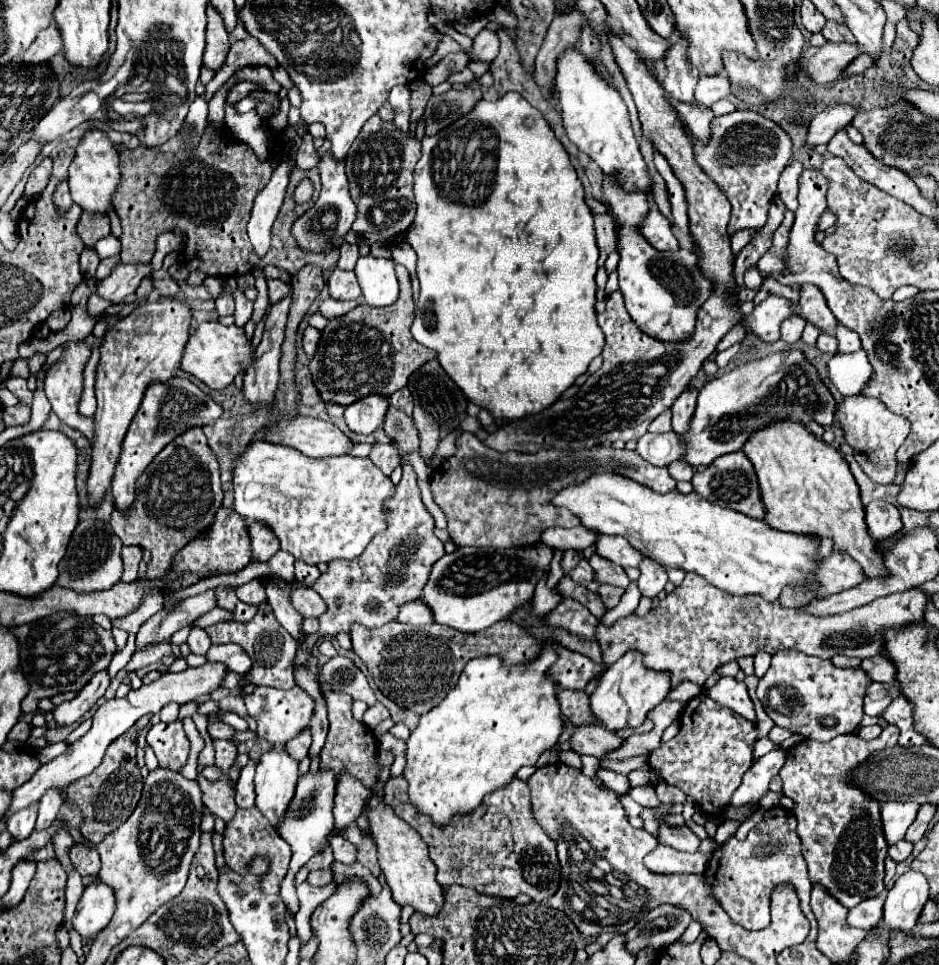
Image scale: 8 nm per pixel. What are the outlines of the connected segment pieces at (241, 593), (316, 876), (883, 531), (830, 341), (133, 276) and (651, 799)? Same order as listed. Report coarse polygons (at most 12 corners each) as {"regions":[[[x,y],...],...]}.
{"regions":[[[260,581],[236,589],[236,597],[250,605],[266,601]],[[330,869],[310,871],[310,885],[326,885],[332,879]],[[886,501],[866,505],[874,541],[902,529],[900,511]],[[820,333],[816,347],[822,353],[838,353],[836,337]],[[118,263],[98,295],[120,305],[150,273],[150,265]],[[655,786],[633,788],[628,793],[642,806],[649,808],[660,804]]]}

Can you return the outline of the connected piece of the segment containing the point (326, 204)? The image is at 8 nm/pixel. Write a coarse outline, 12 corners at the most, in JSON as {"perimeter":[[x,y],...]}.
{"perimeter":[[318,163],[322,191],[294,221],[298,247],[330,253],[356,219],[344,163]]}

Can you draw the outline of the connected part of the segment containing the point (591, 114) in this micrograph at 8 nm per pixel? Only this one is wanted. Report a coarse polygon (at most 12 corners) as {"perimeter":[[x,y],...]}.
{"perimeter":[[568,45],[556,91],[574,145],[650,191],[620,93]]}

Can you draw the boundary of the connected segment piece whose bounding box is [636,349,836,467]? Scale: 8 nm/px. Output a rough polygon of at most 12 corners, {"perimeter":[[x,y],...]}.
{"perimeter":[[802,351],[736,365],[686,433],[646,433],[652,465],[710,465],[776,419],[834,423]]}

